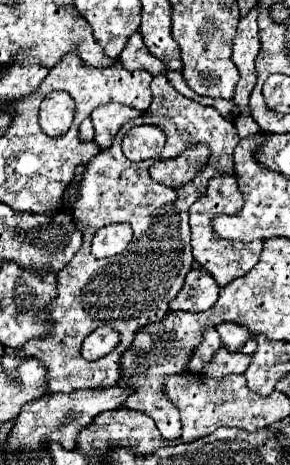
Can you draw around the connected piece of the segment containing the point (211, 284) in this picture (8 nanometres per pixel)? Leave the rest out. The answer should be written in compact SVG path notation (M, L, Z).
M192 269L186 275L184 287L180 289L180 293L170 301L170 309L174 309L174 311L178 311L178 309L206 311L216 303L218 291L220 291L220 287L206 271Z

